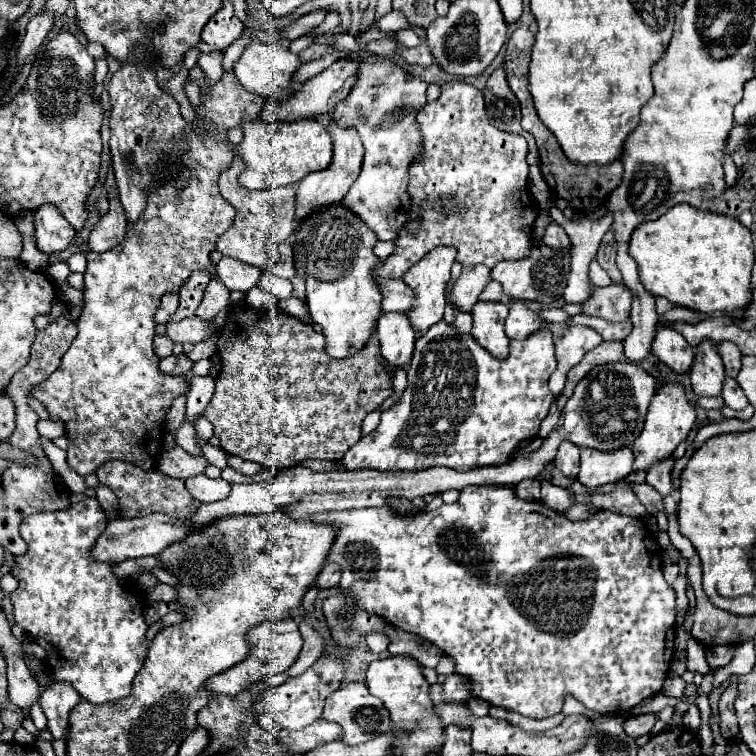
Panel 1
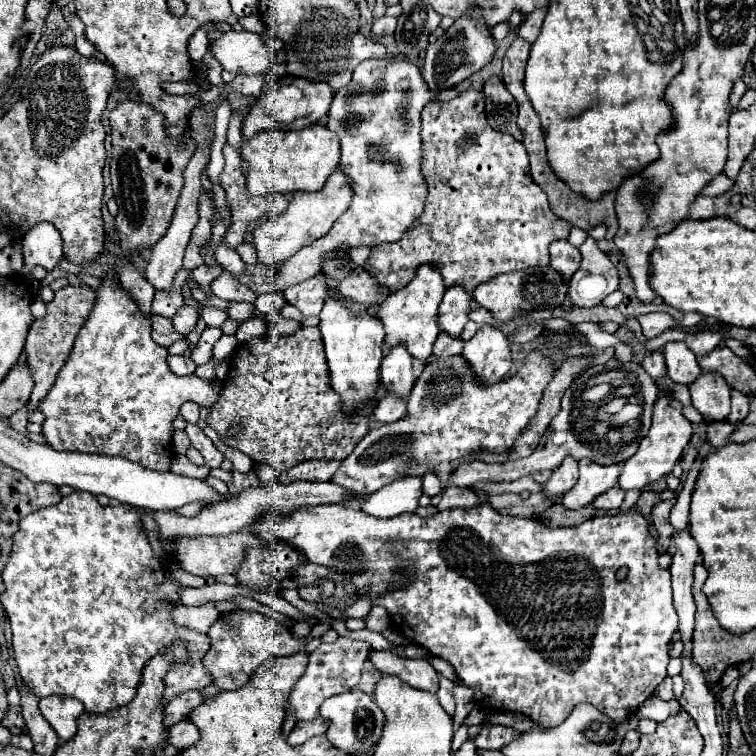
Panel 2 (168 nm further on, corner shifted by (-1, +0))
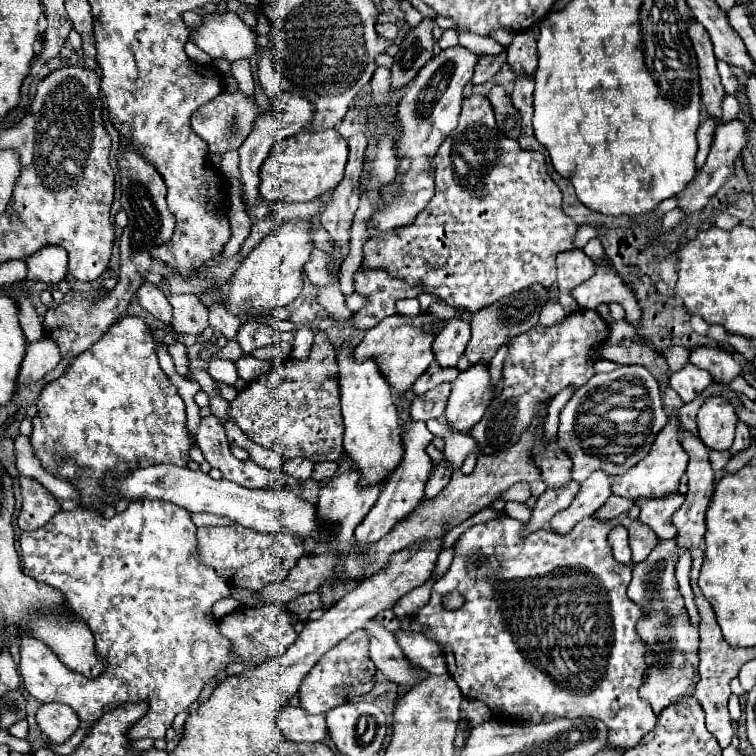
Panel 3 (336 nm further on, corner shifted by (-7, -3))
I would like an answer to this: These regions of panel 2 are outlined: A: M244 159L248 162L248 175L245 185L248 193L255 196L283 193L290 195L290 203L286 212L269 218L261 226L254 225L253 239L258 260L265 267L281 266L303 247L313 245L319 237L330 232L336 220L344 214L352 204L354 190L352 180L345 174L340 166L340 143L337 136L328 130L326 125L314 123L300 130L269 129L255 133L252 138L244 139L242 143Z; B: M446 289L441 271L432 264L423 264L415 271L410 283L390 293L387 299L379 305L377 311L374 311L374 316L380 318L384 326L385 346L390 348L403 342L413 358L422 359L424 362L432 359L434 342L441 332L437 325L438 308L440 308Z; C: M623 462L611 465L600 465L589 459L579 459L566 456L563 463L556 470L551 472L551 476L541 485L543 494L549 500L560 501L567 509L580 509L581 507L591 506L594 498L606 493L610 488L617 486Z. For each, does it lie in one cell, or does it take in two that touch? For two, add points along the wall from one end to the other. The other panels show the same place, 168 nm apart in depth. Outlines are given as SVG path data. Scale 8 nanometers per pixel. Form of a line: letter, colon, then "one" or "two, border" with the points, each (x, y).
A: two, border (339, 166), (317, 190), (295, 190), (290, 194)
B: one
C: two, border (579, 461), (576, 482), (560, 500)

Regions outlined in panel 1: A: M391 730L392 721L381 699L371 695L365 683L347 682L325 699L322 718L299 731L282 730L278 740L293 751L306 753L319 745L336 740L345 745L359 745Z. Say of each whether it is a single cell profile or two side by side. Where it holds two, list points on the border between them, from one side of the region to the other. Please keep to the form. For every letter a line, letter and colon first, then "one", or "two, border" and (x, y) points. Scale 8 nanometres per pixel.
A: two, border (322, 718), (334, 721), (341, 727), (340, 740)

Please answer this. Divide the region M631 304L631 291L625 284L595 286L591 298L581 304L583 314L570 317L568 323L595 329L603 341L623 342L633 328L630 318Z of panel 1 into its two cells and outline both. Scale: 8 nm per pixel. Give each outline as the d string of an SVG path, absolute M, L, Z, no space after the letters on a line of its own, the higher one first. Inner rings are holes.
M612 283L608 287L595 286L591 298L583 302L584 315L601 317L607 321L630 319L632 304L631 291L625 284Z
M574 315L568 319L568 323L585 325L595 329L603 338L603 341L620 341L623 342L630 335L633 325L631 318L623 321L607 321L601 317L590 315Z

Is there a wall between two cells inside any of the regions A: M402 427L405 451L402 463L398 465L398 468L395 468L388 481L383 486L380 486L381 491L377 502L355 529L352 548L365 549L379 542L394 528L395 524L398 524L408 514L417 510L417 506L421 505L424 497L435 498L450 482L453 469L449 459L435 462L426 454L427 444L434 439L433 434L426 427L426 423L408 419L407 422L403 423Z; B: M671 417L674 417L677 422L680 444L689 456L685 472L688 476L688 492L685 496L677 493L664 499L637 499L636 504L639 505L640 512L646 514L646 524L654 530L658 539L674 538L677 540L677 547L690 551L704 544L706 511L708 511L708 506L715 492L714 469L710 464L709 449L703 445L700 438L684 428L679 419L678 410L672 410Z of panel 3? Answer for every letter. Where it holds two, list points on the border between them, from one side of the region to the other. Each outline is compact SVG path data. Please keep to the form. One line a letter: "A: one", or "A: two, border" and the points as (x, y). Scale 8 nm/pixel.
A: two, border (433, 461), (424, 486), (425, 496)
B: two, border (684, 496), (681, 505), (670, 518), (675, 531), (674, 537)

